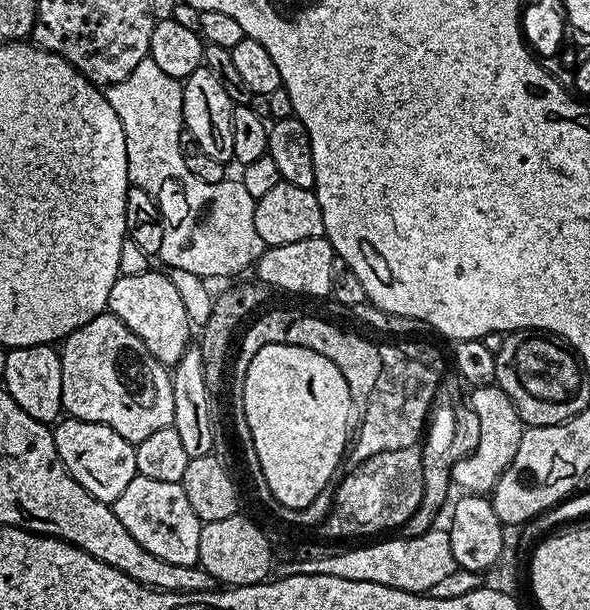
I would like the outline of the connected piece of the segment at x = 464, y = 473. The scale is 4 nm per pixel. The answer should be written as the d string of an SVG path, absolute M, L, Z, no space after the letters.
M498 386L490 388L471 388L469 407L475 416L475 424L483 427L479 437L473 440L473 447L451 467L451 482L456 489L464 493L490 493L501 474L513 462L513 454L517 454L517 446L521 446L524 423L517 414L509 394L505 394Z

